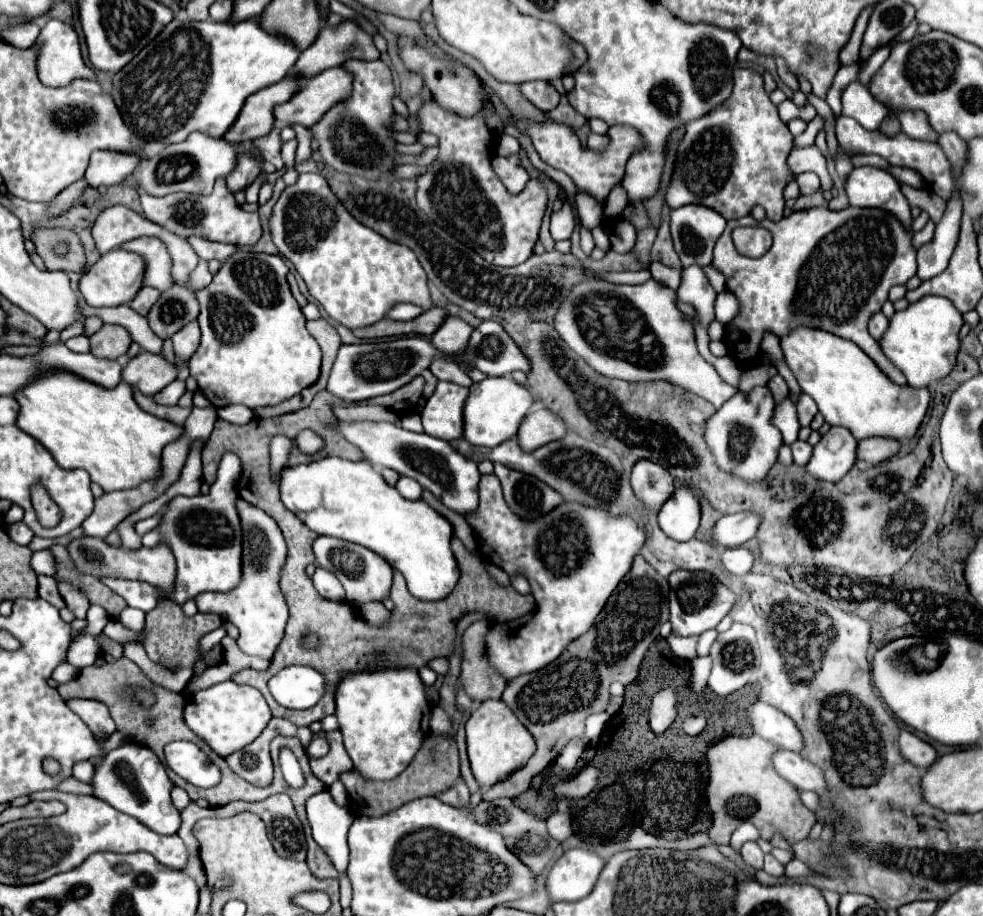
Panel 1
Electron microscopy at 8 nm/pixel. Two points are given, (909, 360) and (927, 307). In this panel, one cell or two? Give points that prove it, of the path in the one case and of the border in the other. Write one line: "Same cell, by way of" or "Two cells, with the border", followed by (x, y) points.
Same cell, by way of (907, 327)

